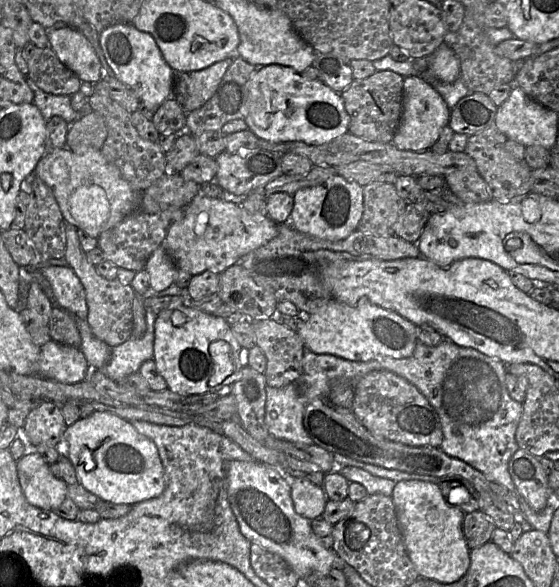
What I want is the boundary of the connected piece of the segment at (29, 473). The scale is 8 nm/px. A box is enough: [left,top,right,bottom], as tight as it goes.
[16,453,68,511]

